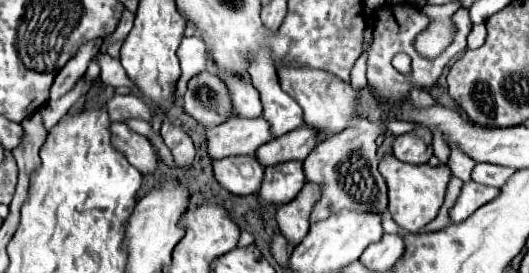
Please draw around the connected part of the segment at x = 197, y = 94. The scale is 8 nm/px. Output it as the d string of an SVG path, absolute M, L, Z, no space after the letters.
M202 71L188 81L184 111L202 127L214 127L236 117L226 83L208 71Z

